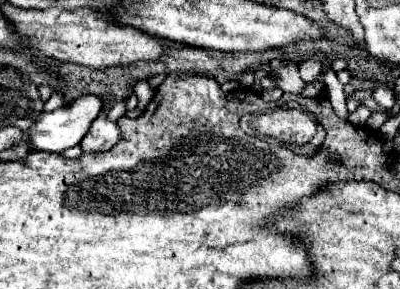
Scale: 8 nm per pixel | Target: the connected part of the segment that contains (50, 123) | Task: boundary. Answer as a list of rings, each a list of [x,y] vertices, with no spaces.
[[[95,95],[81,97],[57,111],[43,113],[29,129],[29,147],[33,151],[61,153],[81,143],[93,119],[101,113],[101,99]]]

